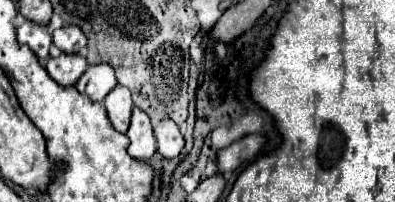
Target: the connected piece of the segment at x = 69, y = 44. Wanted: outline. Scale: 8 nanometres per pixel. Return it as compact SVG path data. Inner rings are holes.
M68 25L68 27L56 29L52 33L52 41L64 53L82 53L88 43L84 31L78 25Z

